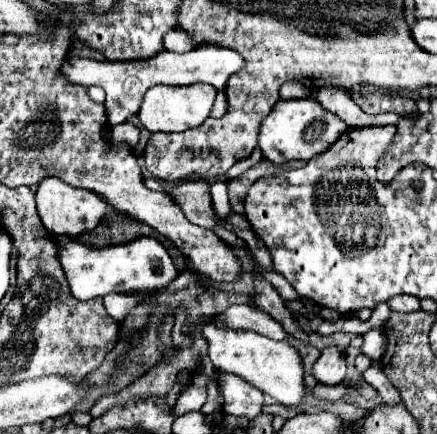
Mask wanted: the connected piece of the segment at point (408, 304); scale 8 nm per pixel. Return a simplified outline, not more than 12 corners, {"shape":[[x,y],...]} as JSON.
{"shape":[[411,295],[391,297],[391,311],[411,313],[421,309]]}

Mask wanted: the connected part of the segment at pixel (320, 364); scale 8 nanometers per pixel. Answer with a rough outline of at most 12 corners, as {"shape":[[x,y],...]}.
{"shape":[[327,347],[313,365],[321,385],[341,385],[347,363],[337,347]]}

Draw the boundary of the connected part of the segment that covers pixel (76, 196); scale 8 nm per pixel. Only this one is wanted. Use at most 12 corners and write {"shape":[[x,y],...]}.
{"shape":[[39,183],[37,211],[49,233],[75,239],[107,211],[93,191]]}

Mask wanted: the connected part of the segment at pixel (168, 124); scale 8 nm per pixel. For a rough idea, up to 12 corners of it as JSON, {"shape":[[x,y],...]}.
{"shape":[[205,83],[157,85],[137,117],[151,133],[181,133],[209,117]]}

